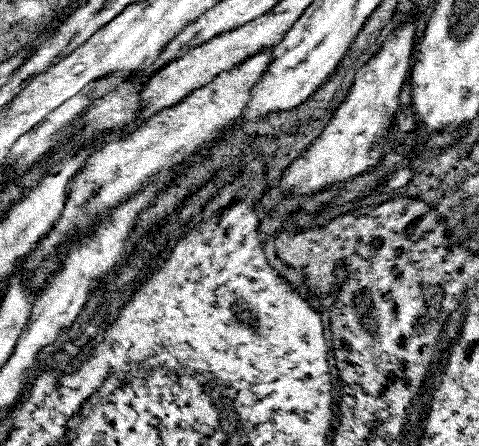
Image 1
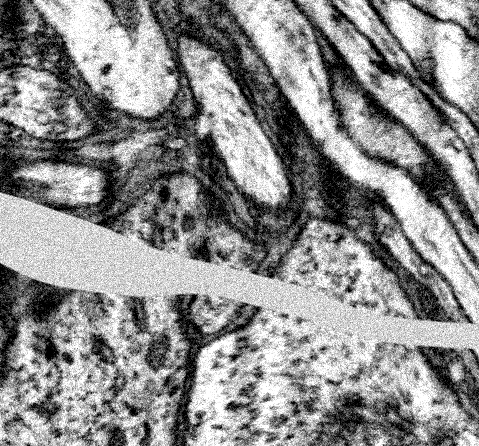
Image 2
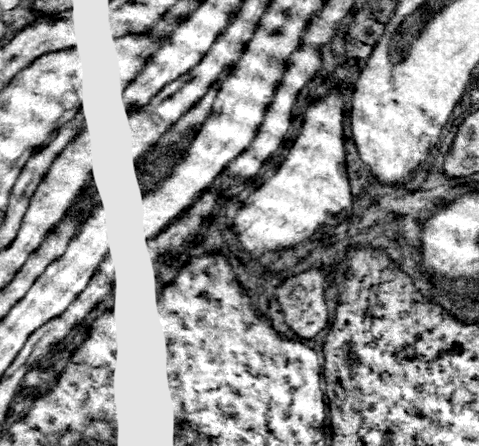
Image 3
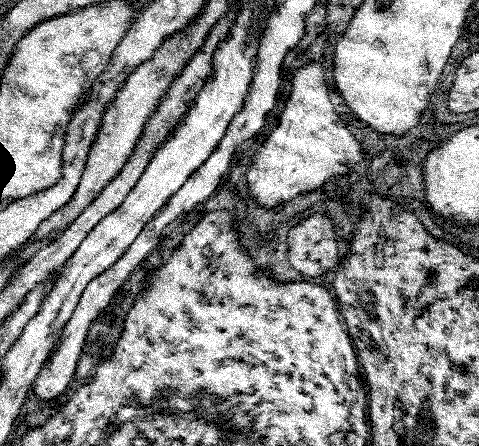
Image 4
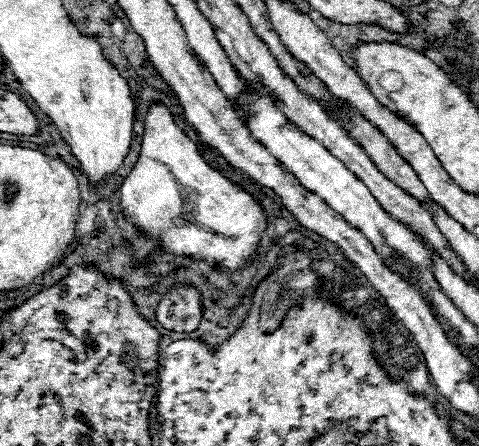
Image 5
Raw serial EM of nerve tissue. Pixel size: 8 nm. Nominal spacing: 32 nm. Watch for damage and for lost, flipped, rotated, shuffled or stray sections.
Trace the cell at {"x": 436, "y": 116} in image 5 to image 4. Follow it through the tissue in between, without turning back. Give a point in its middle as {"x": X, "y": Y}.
{"x": 39, "y": 89}

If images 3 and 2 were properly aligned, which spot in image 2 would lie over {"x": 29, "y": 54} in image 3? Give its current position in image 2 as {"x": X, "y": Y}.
{"x": 470, "y": 24}

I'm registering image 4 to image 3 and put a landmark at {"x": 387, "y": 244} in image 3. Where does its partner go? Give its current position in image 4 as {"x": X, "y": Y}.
{"x": 394, "y": 183}

